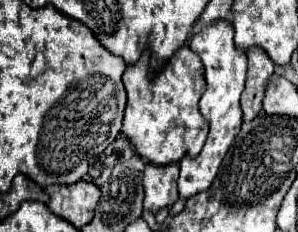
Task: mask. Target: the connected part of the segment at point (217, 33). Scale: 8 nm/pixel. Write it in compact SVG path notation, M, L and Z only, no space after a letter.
M228 20L210 22L206 28L202 28L200 34L194 34L188 42L190 50L196 52L204 66L204 80L206 90L200 100L200 112L210 122L210 130L206 136L206 144L202 146L202 152L196 158L182 158L180 160L180 178L178 178L178 192L180 198L190 198L206 188L210 188L214 176L218 174L218 168L222 164L222 158L226 156L226 150L234 142L236 134L240 132L242 124L242 110L240 110L240 92L244 90L244 78L246 78L246 54L240 48L234 48L234 26Z

